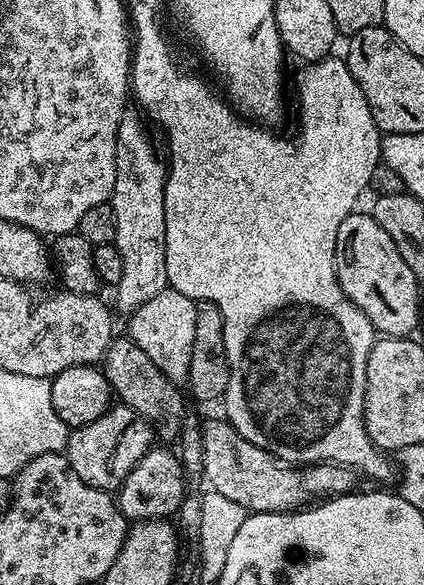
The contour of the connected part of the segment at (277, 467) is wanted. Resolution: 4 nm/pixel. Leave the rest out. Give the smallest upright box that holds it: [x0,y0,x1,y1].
[200,419,355,513]

